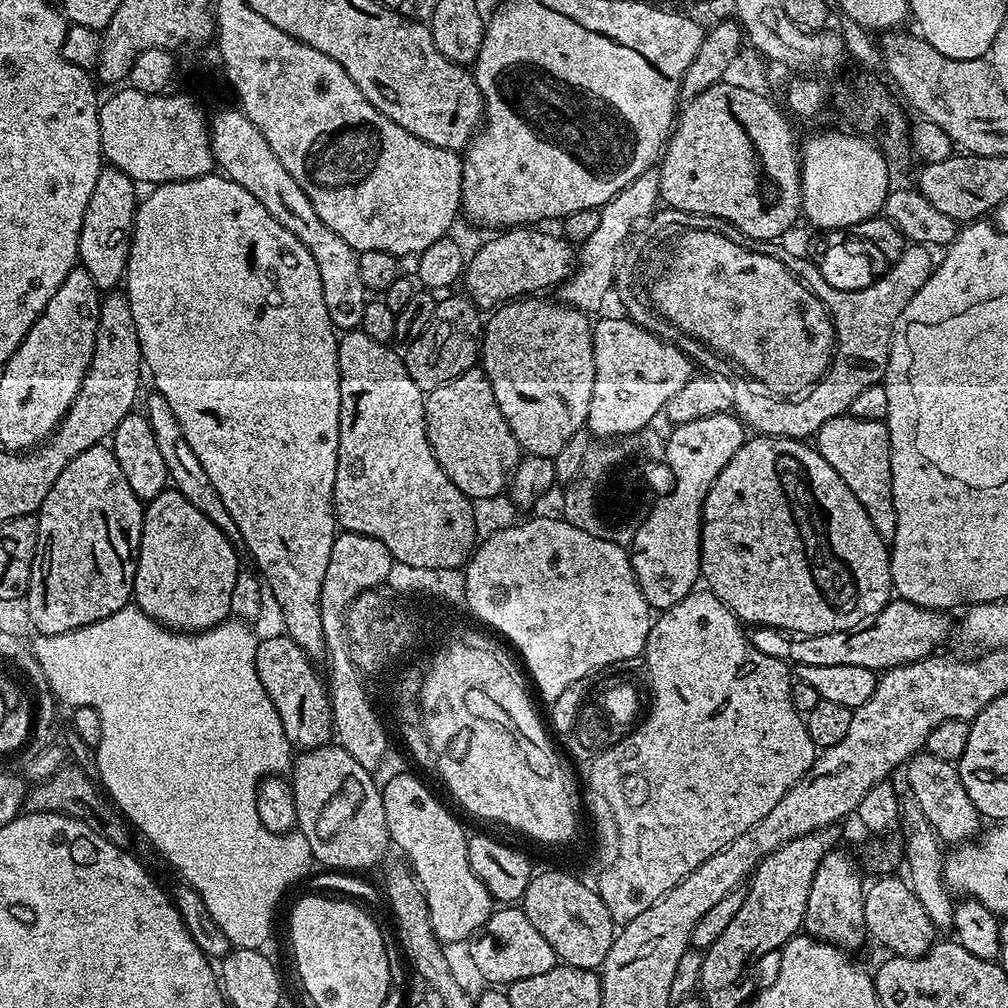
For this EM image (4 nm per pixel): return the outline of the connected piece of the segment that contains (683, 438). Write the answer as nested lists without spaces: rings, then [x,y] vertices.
[[[726,412],[698,418],[694,422],[677,424],[671,430],[673,432],[667,433],[664,446],[665,461],[667,470],[669,468],[672,471],[672,476],[676,481],[673,482],[672,489],[660,501],[657,499],[649,507],[648,517],[644,519],[642,526],[638,526],[630,545],[632,569],[636,575],[636,581],[649,608],[653,610],[663,610],[682,602],[682,598],[689,596],[697,587],[698,581],[701,579],[700,523],[704,513],[706,494],[710,490],[714,478],[718,478],[718,474],[722,474],[726,462],[730,462],[730,458],[734,458],[734,454],[743,446],[746,439],[745,425],[735,415]]]

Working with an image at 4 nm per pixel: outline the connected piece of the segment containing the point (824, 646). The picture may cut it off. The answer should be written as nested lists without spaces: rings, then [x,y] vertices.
[[[893,598],[889,600],[885,608],[872,617],[867,626],[861,626],[850,632],[831,632],[830,634],[814,634],[802,636],[774,628],[764,628],[764,641],[762,647],[766,654],[777,656],[780,660],[789,660],[796,666],[866,666],[873,670],[887,670],[898,668],[902,664],[912,664],[915,660],[923,660],[931,657],[932,652],[948,636],[948,631],[953,631],[954,622],[947,611],[938,608],[923,608],[917,604],[911,604],[908,600]]]

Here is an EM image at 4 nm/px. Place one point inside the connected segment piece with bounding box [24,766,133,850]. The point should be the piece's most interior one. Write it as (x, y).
(69, 792)

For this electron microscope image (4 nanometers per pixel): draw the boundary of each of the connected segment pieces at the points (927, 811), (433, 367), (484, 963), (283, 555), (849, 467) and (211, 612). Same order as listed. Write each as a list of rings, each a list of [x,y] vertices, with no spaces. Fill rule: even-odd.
[[[919,752],[908,761],[904,771],[915,805],[941,841],[961,844],[973,839],[981,831],[981,814],[970,802],[955,763],[944,761],[929,752]]]
[[[467,295],[448,296],[445,300],[441,299],[439,303],[437,303],[436,309],[434,310],[434,318],[430,318],[430,326],[426,326],[426,330],[422,330],[422,334],[419,338],[411,341],[411,343],[405,347],[408,349],[403,349],[404,365],[410,374],[410,378],[414,378],[416,385],[418,385],[425,394],[433,392],[438,386],[446,386],[446,382],[458,378],[458,374],[477,367],[481,339],[481,309],[477,308]]]
[[[504,906],[493,911],[492,916],[471,937],[472,964],[476,972],[492,986],[507,986],[522,978],[534,978],[534,974],[546,974],[546,970],[555,968],[558,961],[550,942],[534,930],[523,910],[516,906]]]
[[[209,174],[207,176],[199,176],[193,180],[175,180],[169,184],[158,184],[149,192],[152,193],[145,200],[143,197],[136,209],[136,221],[132,227],[132,239],[128,246],[128,271],[126,273],[126,285],[128,284],[126,295],[130,302],[130,310],[132,311],[134,326],[138,334],[143,367],[146,369],[147,375],[148,372],[152,375],[152,380],[156,383],[156,386],[154,386],[155,391],[163,395],[166,402],[170,404],[170,409],[181,424],[182,434],[185,435],[187,442],[190,444],[190,449],[194,450],[195,457],[198,458],[203,469],[206,470],[207,477],[214,484],[214,489],[221,495],[226,510],[230,512],[231,518],[237,524],[239,539],[244,539],[244,544],[248,547],[248,552],[252,555],[253,562],[256,563],[255,571],[262,577],[267,591],[269,593],[272,591],[272,596],[276,599],[277,606],[280,607],[280,616],[284,619],[283,631],[294,642],[298,642],[298,646],[302,646],[302,650],[308,656],[313,658],[323,657],[325,655],[325,646],[319,594],[323,579],[326,577],[326,566],[329,565],[331,547],[334,546],[338,535],[336,513],[332,510],[332,491],[334,490],[334,474],[338,466],[338,438],[340,437],[340,371],[338,370],[338,350],[336,349],[338,332],[330,322],[330,314],[326,314],[326,298],[322,298],[322,274],[318,274],[318,266],[314,263],[314,258],[310,258],[310,250],[306,250],[306,246],[302,246],[302,242],[298,242],[298,238],[294,238],[294,234],[290,234],[290,230],[286,230],[286,226],[279,224],[266,210],[266,206],[262,206],[262,202],[258,202],[258,198],[254,198],[254,194],[250,194],[250,190],[238,186],[223,174]]]
[[[847,414],[838,418],[830,418],[822,430],[814,437],[816,451],[838,470],[838,478],[850,486],[850,494],[862,502],[862,510],[866,510],[866,518],[870,518],[874,530],[886,542],[891,542],[898,530],[898,514],[894,510],[891,482],[891,446],[888,425],[883,420],[866,422],[862,418],[854,418]]]
[[[166,490],[158,494],[153,500],[147,501],[144,510],[144,525],[142,526],[142,538],[140,539],[140,553],[136,559],[136,577],[132,594],[135,607],[141,608],[152,620],[157,620],[165,628],[171,628],[178,632],[205,632],[208,628],[213,628],[216,624],[222,624],[230,616],[230,596],[233,593],[235,578],[242,571],[240,560],[236,557],[236,548],[233,541],[222,532],[201,510],[187,501],[182,493],[175,490]]]

